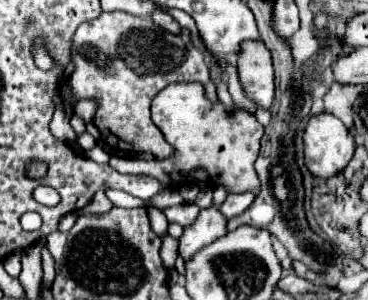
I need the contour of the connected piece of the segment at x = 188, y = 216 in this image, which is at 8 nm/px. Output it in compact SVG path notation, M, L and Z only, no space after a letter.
M184 204L184 206L172 206L172 208L164 208L162 210L164 216L170 220L170 222L178 222L182 226L188 226L196 220L200 208L196 204Z

